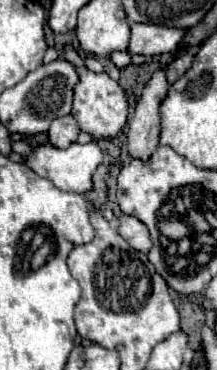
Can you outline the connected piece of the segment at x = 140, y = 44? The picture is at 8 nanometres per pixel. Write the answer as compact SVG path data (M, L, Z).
M130 24L130 48L132 56L154 56L164 52L174 52L182 46L186 30L184 28L170 28L170 26L156 26L156 24Z

